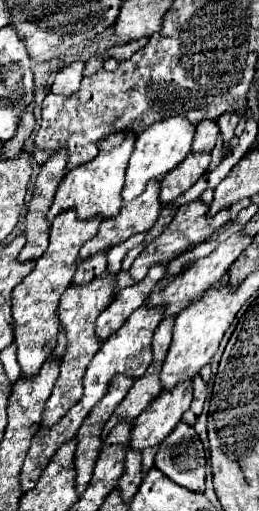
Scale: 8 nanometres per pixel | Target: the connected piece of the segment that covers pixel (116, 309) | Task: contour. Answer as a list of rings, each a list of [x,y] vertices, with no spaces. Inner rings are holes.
[[[154,265],[142,281],[118,291],[112,305],[104,309],[104,313],[100,313],[96,321],[96,333],[102,339],[108,339],[112,333],[116,333],[116,329],[126,323],[130,313],[146,303],[150,291],[164,277],[164,273],[166,273],[166,265]]]

